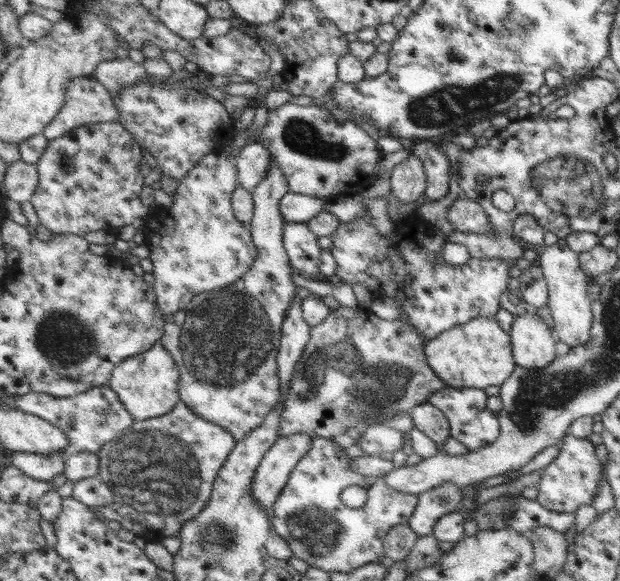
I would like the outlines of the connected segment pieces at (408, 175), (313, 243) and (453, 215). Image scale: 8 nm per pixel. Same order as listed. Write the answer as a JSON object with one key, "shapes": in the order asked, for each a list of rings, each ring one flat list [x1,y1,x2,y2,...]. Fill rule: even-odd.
{"shapes":[[[413,152,393,167,390,177,392,193,399,201,408,206,409,202,418,202,427,188,427,173,420,158]],[[287,223,284,229,284,242,292,268,303,275,322,278,323,248,317,238,305,223]],[[463,192,447,209,445,218,455,230,474,232,475,234,493,233,493,224,491,224,489,215,485,212,483,206]]]}

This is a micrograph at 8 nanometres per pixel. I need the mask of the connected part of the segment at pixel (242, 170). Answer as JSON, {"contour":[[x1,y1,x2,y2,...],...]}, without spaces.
{"contour":[[257,139,245,143,236,157,238,163,238,186,253,191,266,178,273,162,271,152]]}

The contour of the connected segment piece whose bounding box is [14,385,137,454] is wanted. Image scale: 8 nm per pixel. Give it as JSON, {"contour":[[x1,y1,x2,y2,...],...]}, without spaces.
{"contour":[[95,386,73,397,61,398,52,394,30,392,15,395,15,408,44,418,65,431,73,451,100,454,107,444,120,437,135,424,135,417,127,410,119,395,109,386]]}

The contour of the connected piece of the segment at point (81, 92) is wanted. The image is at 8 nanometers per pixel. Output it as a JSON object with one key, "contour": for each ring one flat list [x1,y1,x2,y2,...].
{"contour":[[75,78,69,82,67,98,57,117,42,132,50,141,89,123,118,122,119,109,107,88,96,79]]}

